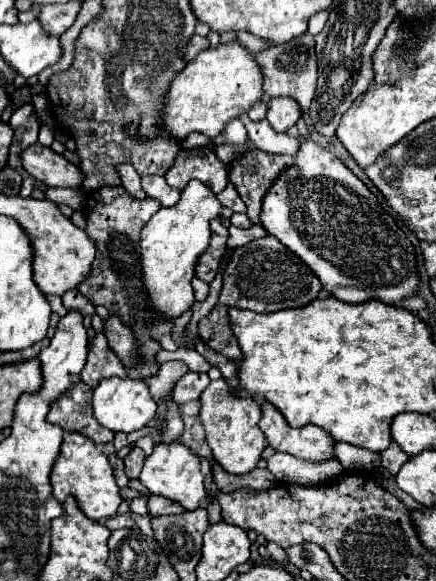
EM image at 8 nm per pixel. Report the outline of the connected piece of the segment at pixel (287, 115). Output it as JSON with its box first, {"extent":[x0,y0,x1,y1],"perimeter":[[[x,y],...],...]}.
{"extent":[266,98,302,132],"perimeter":[[[272,98],[268,102],[268,114],[266,120],[276,132],[286,132],[296,124],[296,120],[302,116],[298,104],[290,98]]]}

